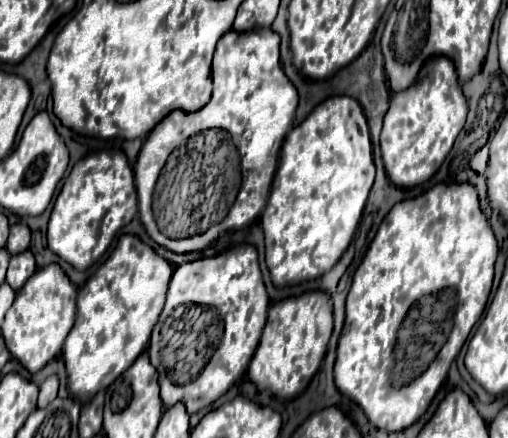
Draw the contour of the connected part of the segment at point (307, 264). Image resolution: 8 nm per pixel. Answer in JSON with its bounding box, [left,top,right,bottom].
[260,96,374,286]

